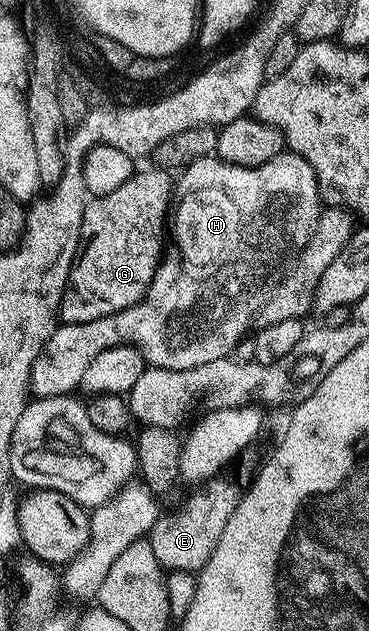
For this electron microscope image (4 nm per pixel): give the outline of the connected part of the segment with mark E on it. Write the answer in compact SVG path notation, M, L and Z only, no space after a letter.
M210 479L194 488L197 490L186 499L182 517L158 516L147 539L162 569L174 574L192 574L200 570L209 558L209 552L215 547L219 535L223 535L223 527L227 527L227 519L231 519L231 511L235 511L239 500L238 494L233 494L232 487L221 480Z

